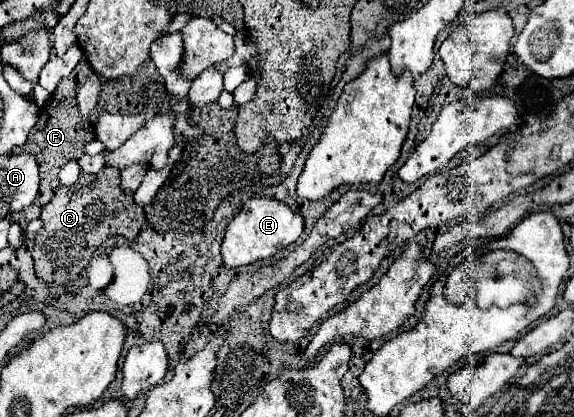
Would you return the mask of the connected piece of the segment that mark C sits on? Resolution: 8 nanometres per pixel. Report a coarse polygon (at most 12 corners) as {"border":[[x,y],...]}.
{"border":[[120,170],[80,174],[42,208],[34,270],[68,284],[144,210]]}

